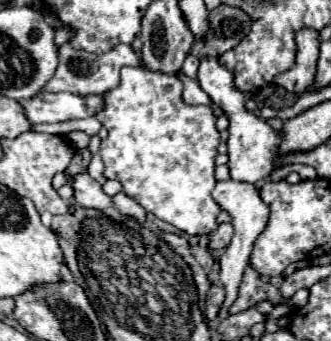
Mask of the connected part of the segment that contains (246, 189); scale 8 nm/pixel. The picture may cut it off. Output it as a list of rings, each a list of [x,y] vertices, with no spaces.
[[[227,179],[227,181],[217,181],[215,189],[213,189],[213,197],[215,201],[221,205],[221,209],[229,211],[231,217],[233,217],[233,227],[235,227],[235,235],[231,239],[231,243],[227,245],[223,257],[221,257],[221,275],[219,275],[219,281],[223,283],[225,291],[227,291],[227,297],[225,297],[225,303],[219,311],[219,319],[225,319],[229,313],[229,307],[231,303],[237,299],[237,289],[239,289],[239,283],[241,283],[241,277],[243,277],[243,271],[245,267],[249,265],[249,257],[251,257],[251,247],[255,243],[255,239],[263,233],[263,227],[267,225],[267,205],[261,201],[259,197],[259,191],[255,189],[255,185],[251,183],[241,183],[241,181],[233,181],[233,179]]]

